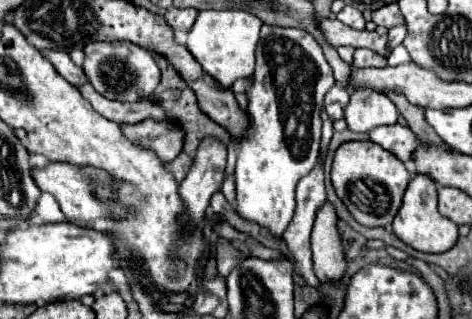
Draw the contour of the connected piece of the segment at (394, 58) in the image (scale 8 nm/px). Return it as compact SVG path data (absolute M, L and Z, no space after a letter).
M398 44L398 46L392 50L392 54L388 56L388 64L390 64L390 66L396 66L396 64L402 64L402 62L408 62L408 60L410 60L408 50L406 50L402 44Z

